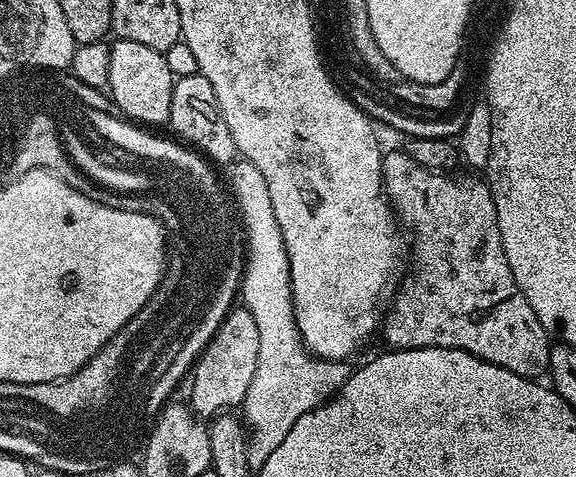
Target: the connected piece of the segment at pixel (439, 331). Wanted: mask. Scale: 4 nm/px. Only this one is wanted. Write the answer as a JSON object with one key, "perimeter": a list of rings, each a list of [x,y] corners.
{"perimeter":[[[405,151],[399,153],[387,152],[382,159],[382,184],[385,196],[388,198],[401,228],[414,229],[414,270],[405,274],[404,280],[397,286],[392,300],[384,313],[380,326],[380,337],[387,341],[391,350],[396,349],[459,349],[465,353],[476,355],[482,361],[492,363],[496,367],[504,367],[521,377],[538,379],[550,368],[550,351],[552,338],[546,328],[536,319],[536,311],[524,299],[516,279],[512,275],[512,267],[508,267],[508,259],[504,255],[504,243],[500,239],[500,223],[496,219],[496,203],[490,193],[490,187],[485,180],[474,177],[449,177],[449,172],[421,165]]]}

